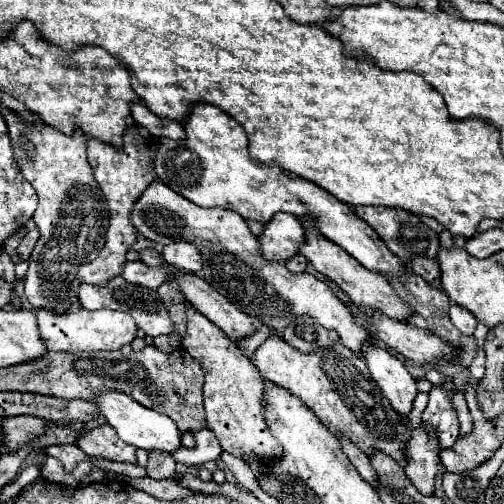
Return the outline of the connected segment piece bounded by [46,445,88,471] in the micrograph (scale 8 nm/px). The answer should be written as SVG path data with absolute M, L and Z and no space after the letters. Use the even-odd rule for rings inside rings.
M50 445L50 447L46 447L46 453L50 457L60 459L62 465L66 467L66 471L72 471L72 467L76 463L80 463L82 459L88 459L86 453L82 453L76 445Z

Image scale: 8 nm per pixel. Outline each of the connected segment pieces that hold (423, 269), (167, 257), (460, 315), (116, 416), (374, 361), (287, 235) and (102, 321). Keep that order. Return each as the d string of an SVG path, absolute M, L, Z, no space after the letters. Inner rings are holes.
M414 257L412 259L412 271L420 275L424 281L428 281L434 287L440 287L440 265L436 259L426 257Z
M186 241L166 245L162 249L162 257L164 257L164 261L168 265L178 267L182 271L198 273L202 269L202 261L200 261L200 253L198 253L196 245L188 245Z
M450 305L450 319L452 319L454 327L464 335L472 335L478 325L476 317L472 317L472 313L468 313L468 309L464 309L460 305Z
M114 391L100 393L100 397L96 397L96 405L102 409L102 415L106 417L106 421L116 429L118 437L130 445L136 445L138 449L148 449L148 451L158 449L158 451L172 453L182 447L182 431L170 417L156 413L152 409L146 409L144 405L132 401L132 397L124 393L114 393Z
M364 345L364 363L368 365L372 377L388 397L396 413L408 415L412 411L414 399L418 395L416 381L406 371L402 361L398 361L390 351L378 345Z
M276 213L258 239L268 261L286 263L290 257L300 253L300 245L304 243L306 235L302 223L294 215Z
M38 309L34 313L38 317L40 335L46 341L48 351L116 351L122 345L132 343L136 339L136 331L138 331L132 315L124 313L124 311L80 309L76 313L56 315L52 311Z

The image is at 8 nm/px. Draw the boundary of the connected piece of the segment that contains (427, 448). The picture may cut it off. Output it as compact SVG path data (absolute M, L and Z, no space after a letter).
M424 427L414 429L412 441L408 443L408 465L404 467L404 473L422 495L434 495L436 475L440 471L438 463L436 435L428 433Z

